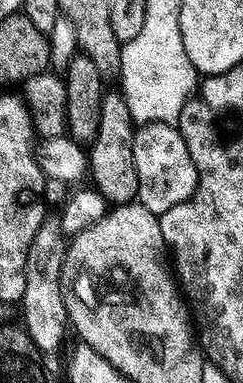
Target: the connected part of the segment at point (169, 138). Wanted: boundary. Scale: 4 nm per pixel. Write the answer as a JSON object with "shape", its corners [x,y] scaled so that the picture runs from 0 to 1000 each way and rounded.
{"shape":[[[605,319],[572,326],[543,366],[543,418],[560,418],[568,514],[560,525],[630,559],[691,554],[724,533],[757,533],[815,488],[807,428],[757,376],[757,355],[728,326],[691,319]]]}

